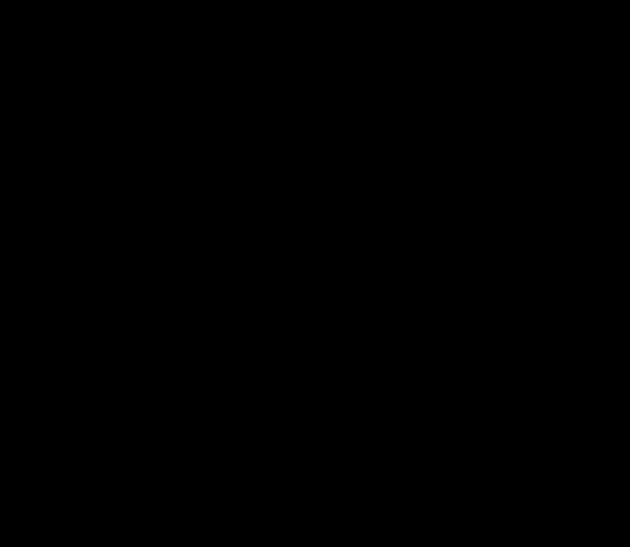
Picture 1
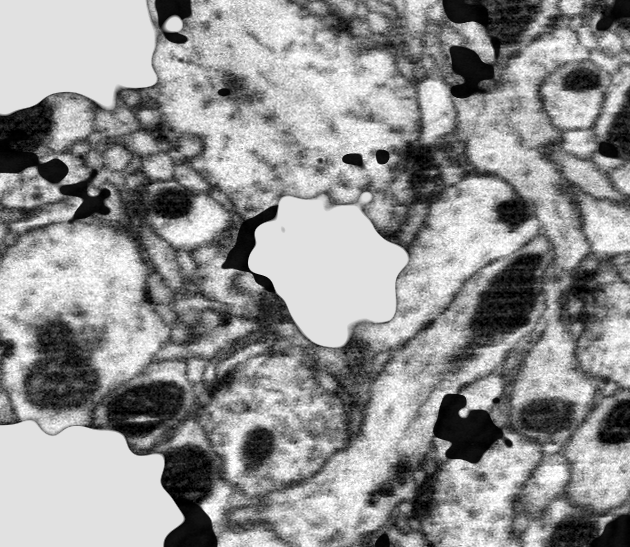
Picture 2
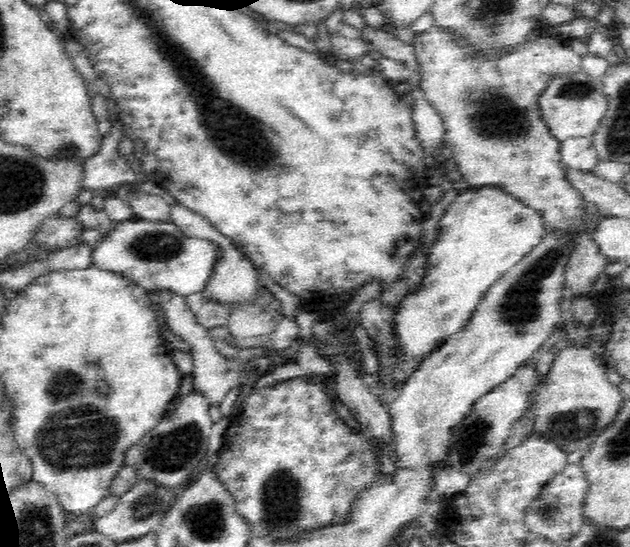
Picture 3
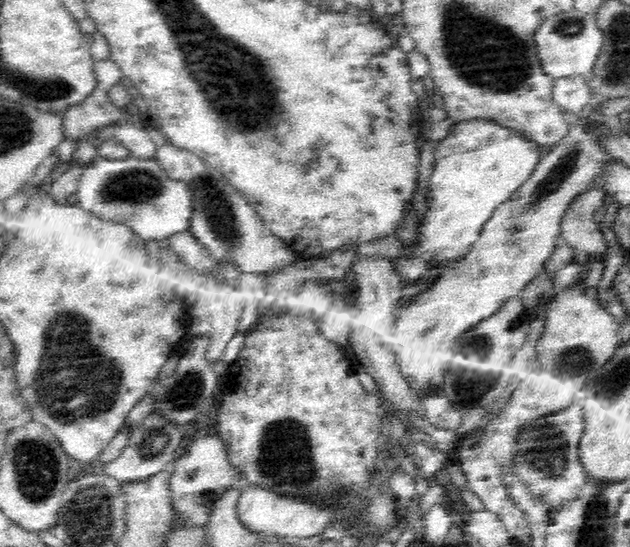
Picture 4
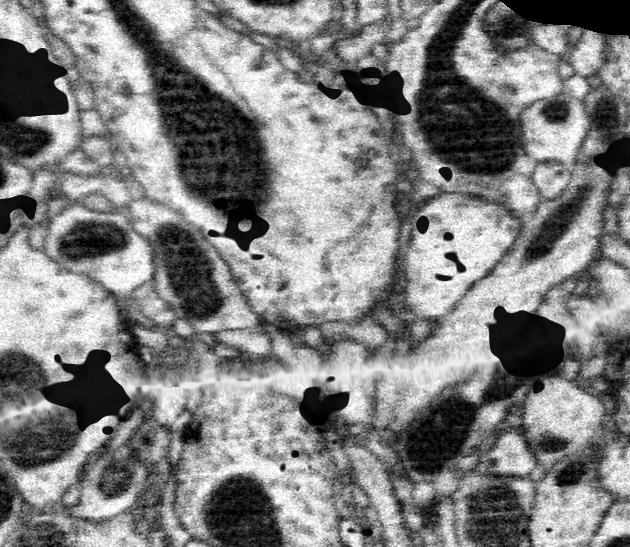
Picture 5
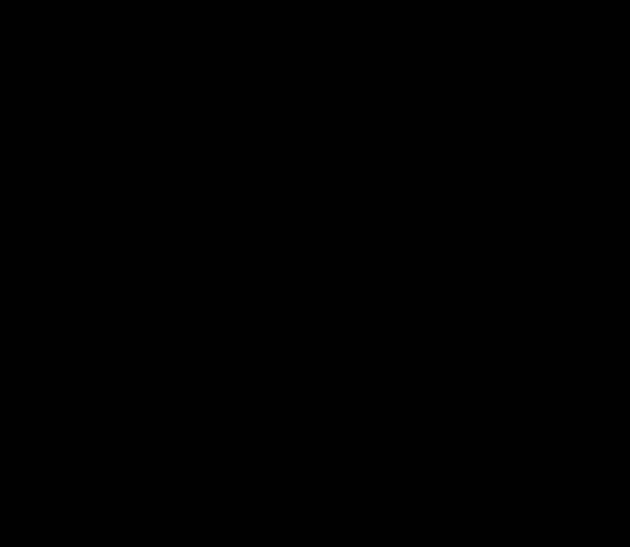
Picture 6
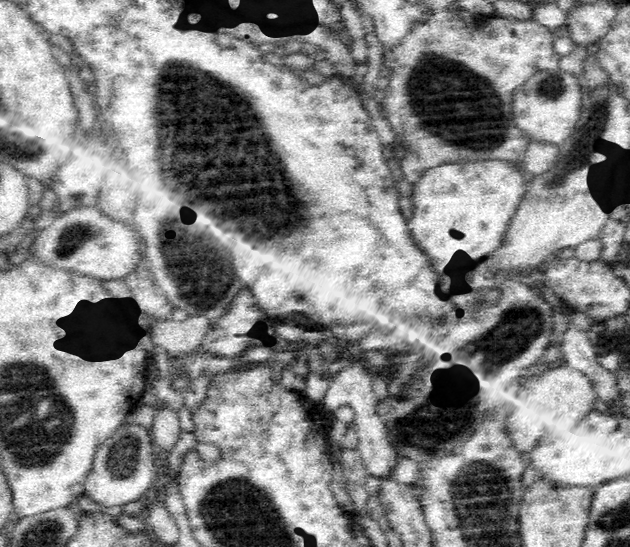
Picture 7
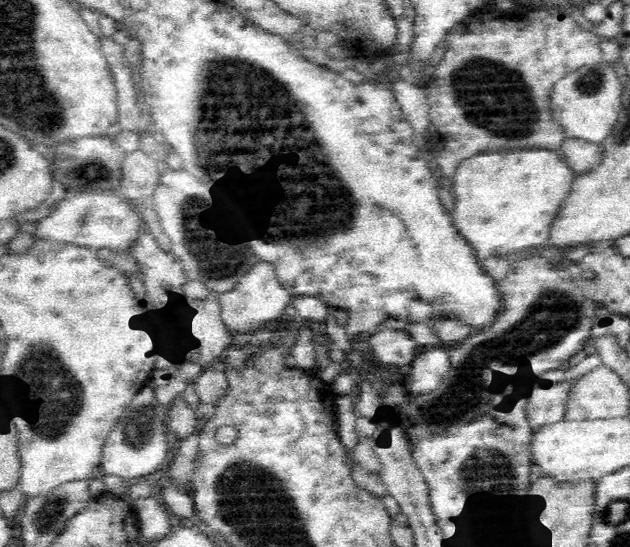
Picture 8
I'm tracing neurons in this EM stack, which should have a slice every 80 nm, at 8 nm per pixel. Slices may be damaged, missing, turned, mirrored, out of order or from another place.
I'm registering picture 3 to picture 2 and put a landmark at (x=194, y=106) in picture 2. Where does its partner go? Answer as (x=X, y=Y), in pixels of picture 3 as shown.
(x=186, y=145)

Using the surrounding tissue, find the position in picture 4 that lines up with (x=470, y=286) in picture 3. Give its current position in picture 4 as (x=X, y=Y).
(x=457, y=222)

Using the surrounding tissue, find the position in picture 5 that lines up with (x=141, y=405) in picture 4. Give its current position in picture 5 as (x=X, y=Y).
(x=97, y=446)

